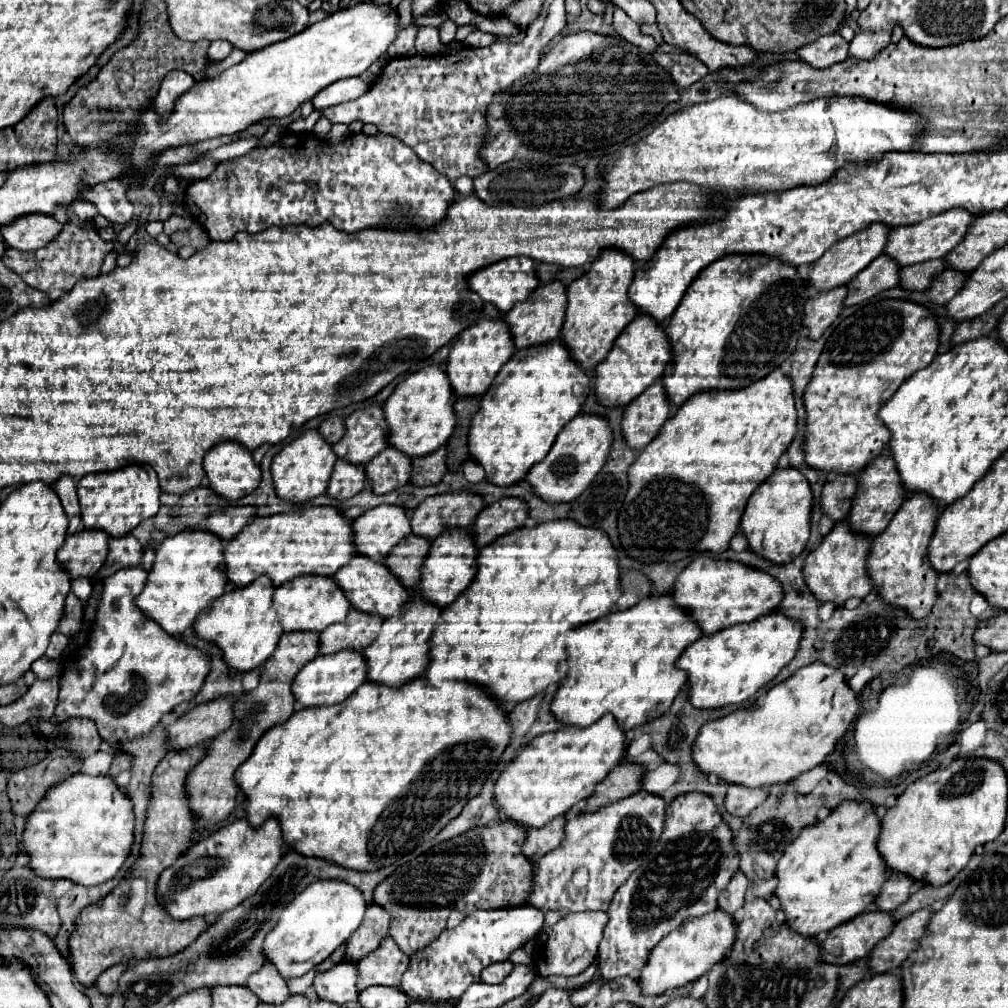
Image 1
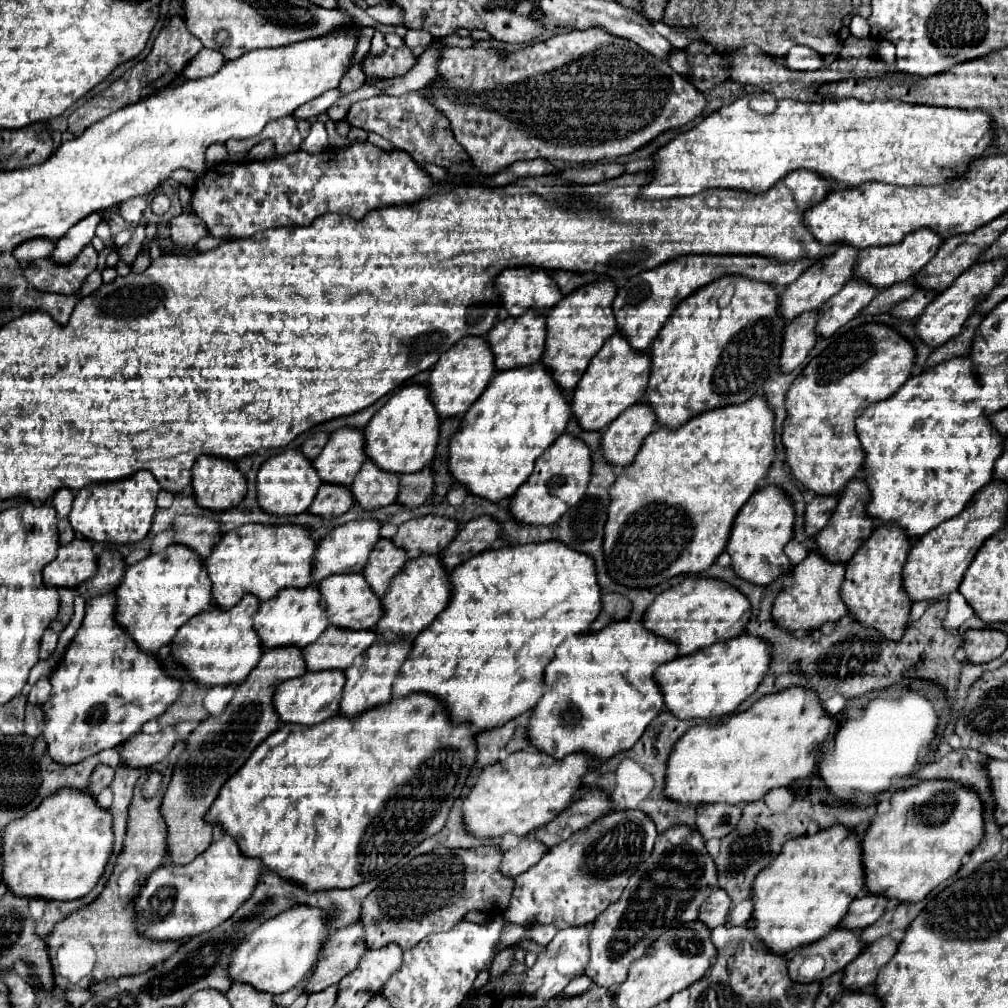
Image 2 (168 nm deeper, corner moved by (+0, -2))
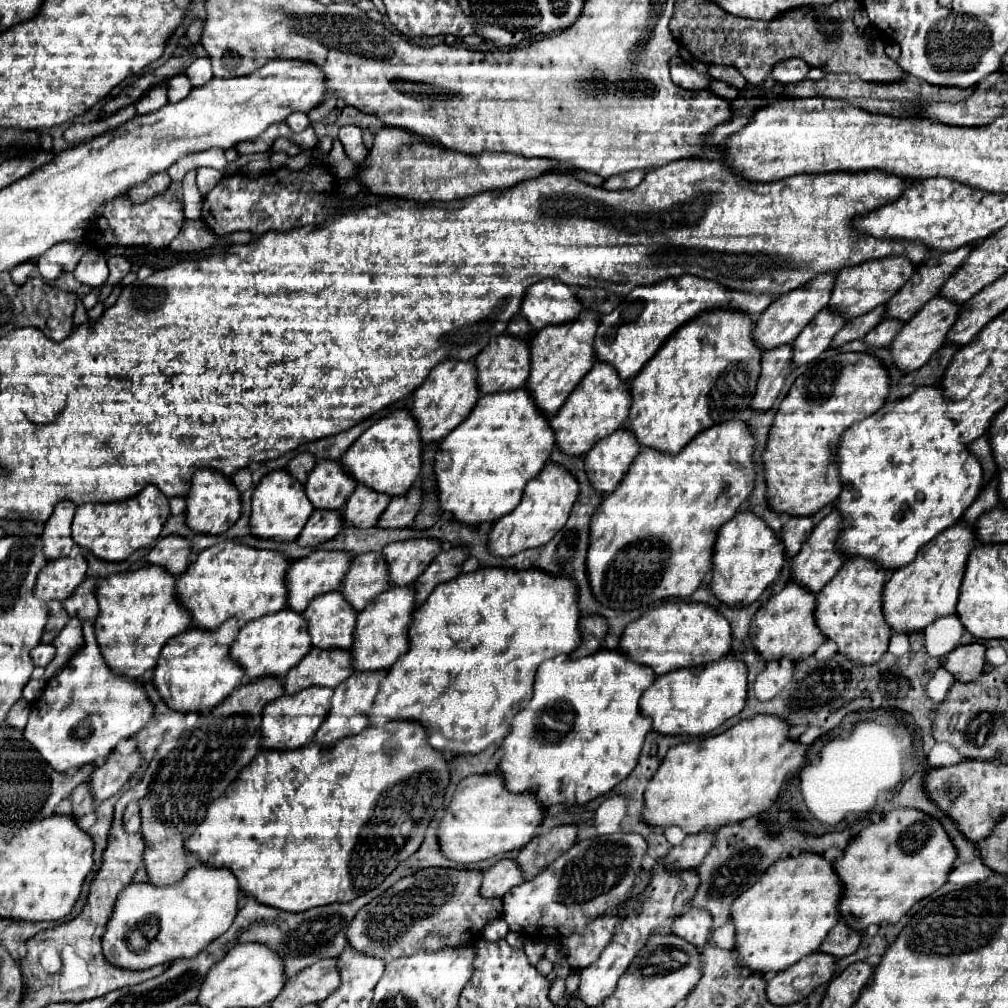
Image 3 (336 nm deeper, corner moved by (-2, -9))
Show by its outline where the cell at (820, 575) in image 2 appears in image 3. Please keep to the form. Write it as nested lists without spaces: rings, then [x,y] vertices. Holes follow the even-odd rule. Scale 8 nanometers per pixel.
[[[791,581],[781,593],[773,595],[767,605],[755,613],[751,619],[751,641],[763,661],[769,663],[777,659],[789,659],[797,663],[815,653],[825,637],[821,637],[821,631],[813,621],[813,601],[815,593],[801,593],[801,589],[797,589],[797,585]]]

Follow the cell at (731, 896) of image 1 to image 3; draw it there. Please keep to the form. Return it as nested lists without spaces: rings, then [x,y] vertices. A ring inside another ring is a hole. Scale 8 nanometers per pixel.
[[[691,907],[673,921],[671,933],[675,937],[685,939],[687,943],[691,943],[691,945],[695,945],[697,949],[701,950],[703,945],[707,943],[707,937],[709,937],[709,931],[711,931],[709,925],[711,925],[709,913]]]

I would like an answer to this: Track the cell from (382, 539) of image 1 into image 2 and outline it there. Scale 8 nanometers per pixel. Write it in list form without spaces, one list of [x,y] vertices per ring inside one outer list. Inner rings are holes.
[[[373,518],[337,526],[319,544],[319,550],[315,556],[315,582],[323,580],[329,574],[337,574],[337,572],[363,572],[363,566],[367,564],[367,558],[373,552],[373,546],[381,540],[379,532],[381,532],[381,524],[379,520],[373,520]]]

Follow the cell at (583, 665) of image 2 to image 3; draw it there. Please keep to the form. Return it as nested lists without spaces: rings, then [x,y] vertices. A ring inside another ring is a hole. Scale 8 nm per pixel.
[[[597,651],[583,659],[559,655],[543,661],[535,675],[531,703],[513,717],[509,735],[499,743],[501,759],[497,771],[505,781],[505,789],[511,793],[533,793],[543,809],[565,803],[569,785],[575,785],[575,805],[585,805],[599,795],[607,795],[637,765],[643,739],[651,731],[649,717],[639,713],[639,699],[653,681],[655,677],[649,669],[633,665],[617,651]]]

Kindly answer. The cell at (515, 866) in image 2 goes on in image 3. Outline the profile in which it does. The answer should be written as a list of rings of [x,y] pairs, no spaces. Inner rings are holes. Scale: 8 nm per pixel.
[[[501,859],[493,867],[483,871],[483,885],[479,889],[481,897],[503,897],[509,889],[523,883],[521,869],[511,859]]]

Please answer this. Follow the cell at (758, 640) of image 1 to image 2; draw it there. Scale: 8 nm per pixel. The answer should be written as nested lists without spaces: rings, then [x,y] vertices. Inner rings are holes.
[[[741,634],[727,642],[697,650],[695,654],[677,656],[659,666],[655,678],[665,696],[667,710],[677,718],[713,718],[733,712],[743,700],[747,700],[767,674],[771,660],[773,646],[769,642],[753,634]]]

